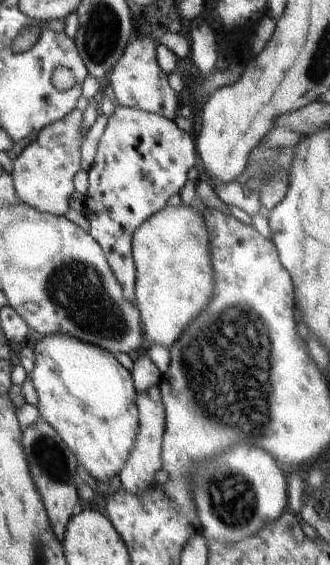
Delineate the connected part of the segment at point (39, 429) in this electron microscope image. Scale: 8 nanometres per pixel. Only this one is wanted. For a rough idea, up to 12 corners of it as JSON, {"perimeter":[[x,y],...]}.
{"perimeter":[[41,420],[21,430],[22,451],[53,534],[62,543],[79,463]]}

